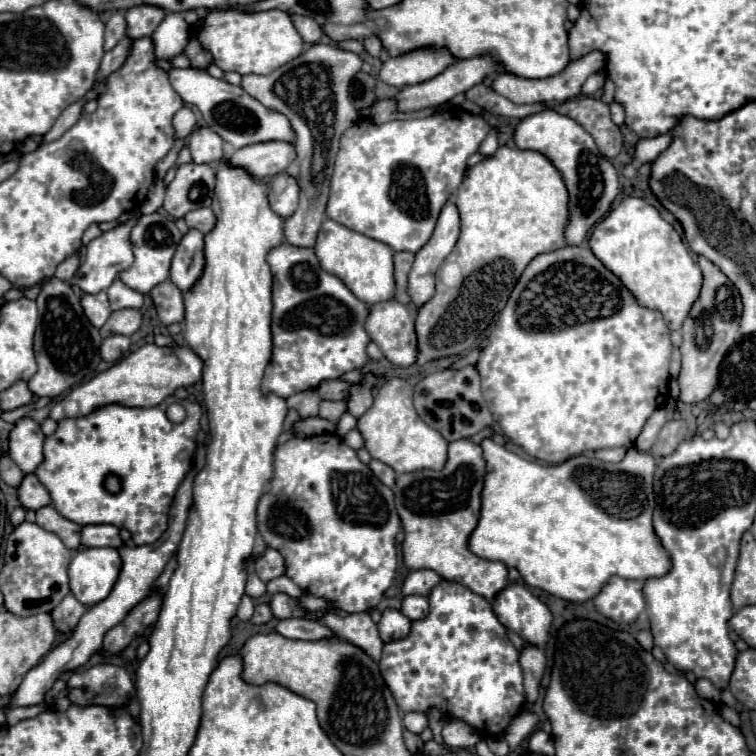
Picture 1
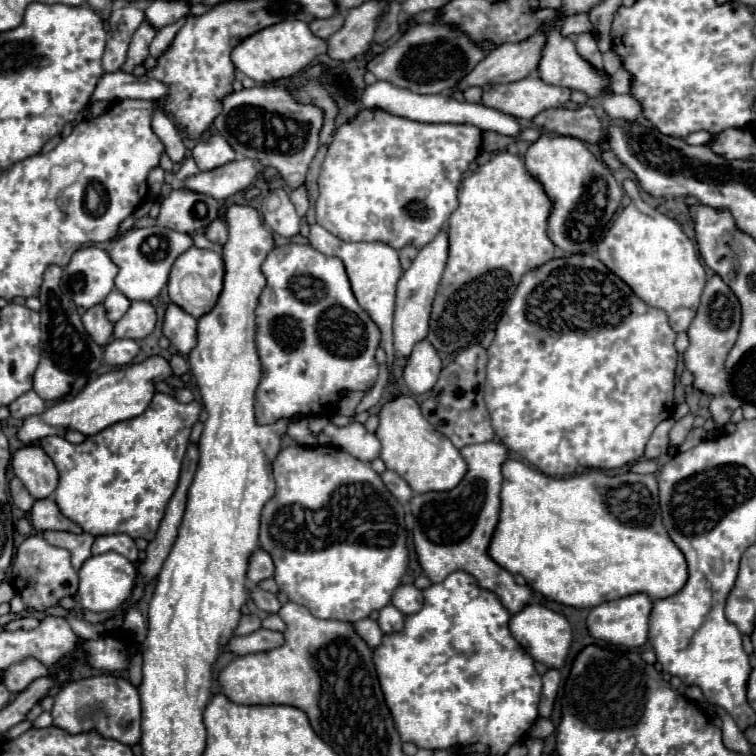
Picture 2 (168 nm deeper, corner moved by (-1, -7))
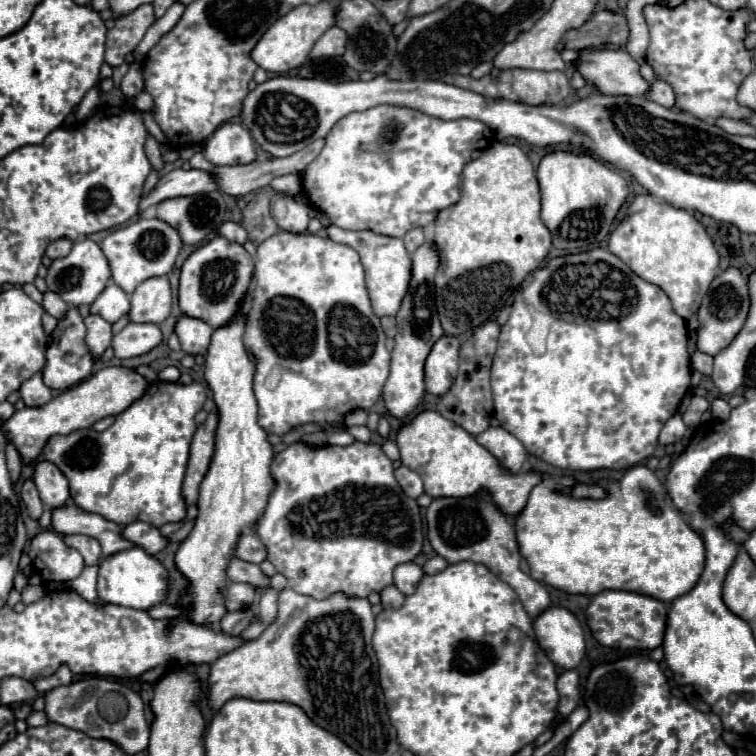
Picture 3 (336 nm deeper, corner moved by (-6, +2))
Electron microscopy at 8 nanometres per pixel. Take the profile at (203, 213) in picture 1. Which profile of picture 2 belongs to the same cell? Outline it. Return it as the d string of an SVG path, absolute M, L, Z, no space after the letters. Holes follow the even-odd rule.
M214 220L208 228L206 228L206 238L210 242L216 242L216 244L226 244L228 240L228 228L222 220Z

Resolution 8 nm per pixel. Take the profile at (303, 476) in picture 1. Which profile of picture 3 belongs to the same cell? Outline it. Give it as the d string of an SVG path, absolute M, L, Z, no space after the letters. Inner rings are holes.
M301 441L285 447L281 453L275 455L273 463L271 463L271 475L277 483L275 491L269 497L265 515L261 517L261 521L257 523L257 535L263 541L263 545L267 547L267 559L275 565L275 569L287 577L287 581L291 583L289 587L301 595L309 595L313 599L327 599L335 593L343 593L349 599L365 599L369 593L381 593L385 587L389 587L393 583L393 569L401 563L409 563L417 557L417 553L423 547L423 533L421 533L421 515L419 515L419 507L415 503L415 499L407 497L403 493L403 489L399 487L397 479L393 477L393 461L381 451L379 445L373 443L361 443L355 441L347 447L341 445L323 445L323 447L309 447Z

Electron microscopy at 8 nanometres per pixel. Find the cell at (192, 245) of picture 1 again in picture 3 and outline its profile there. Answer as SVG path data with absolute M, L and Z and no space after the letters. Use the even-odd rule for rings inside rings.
M223 237L197 247L183 263L179 277L179 307L185 315L203 319L213 329L227 325L239 311L239 301L247 295L253 279L253 259L239 245Z

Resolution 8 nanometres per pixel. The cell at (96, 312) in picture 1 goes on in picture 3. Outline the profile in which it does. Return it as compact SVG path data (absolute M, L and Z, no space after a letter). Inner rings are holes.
M87 315L87 347L91 347L91 355L99 357L111 345L111 323L107 323L101 315Z

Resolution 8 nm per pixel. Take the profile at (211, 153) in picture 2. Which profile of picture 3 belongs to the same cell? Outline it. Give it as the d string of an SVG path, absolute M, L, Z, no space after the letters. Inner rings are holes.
M223 123L205 143L203 155L213 165L241 165L257 159L257 149L239 123Z

